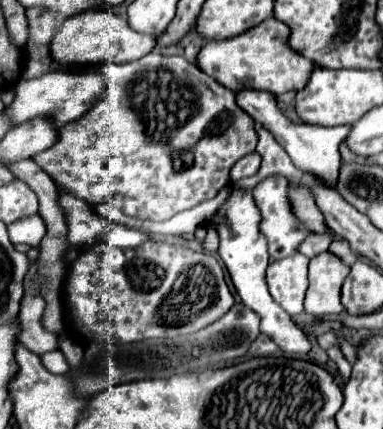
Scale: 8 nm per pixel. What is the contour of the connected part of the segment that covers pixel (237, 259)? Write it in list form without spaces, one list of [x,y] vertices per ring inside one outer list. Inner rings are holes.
[[[235,191],[221,207],[221,221],[219,221],[219,255],[231,275],[231,281],[237,289],[237,295],[241,297],[241,303],[255,311],[261,317],[261,333],[271,337],[277,347],[285,355],[307,355],[311,351],[309,337],[291,321],[291,317],[271,299],[265,283],[265,269],[269,265],[269,253],[267,253],[267,241],[259,231],[261,213],[251,197],[249,191]]]

